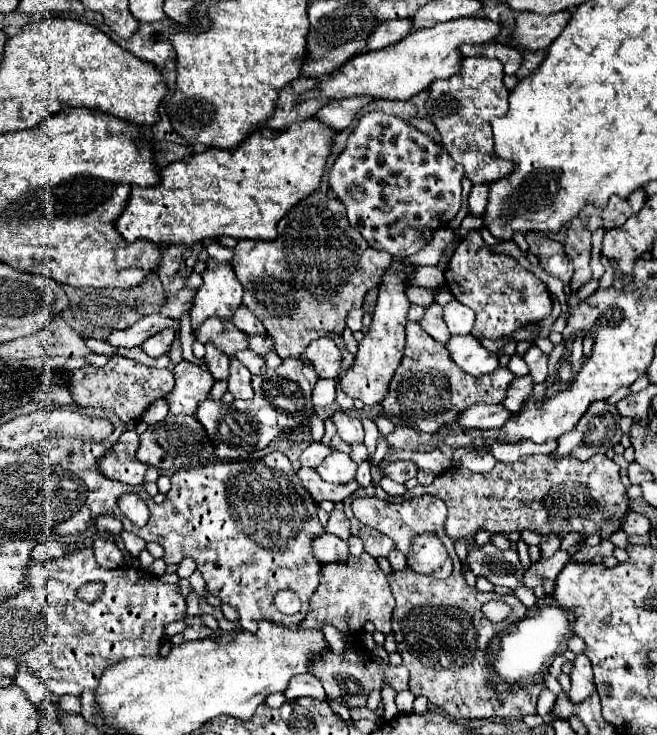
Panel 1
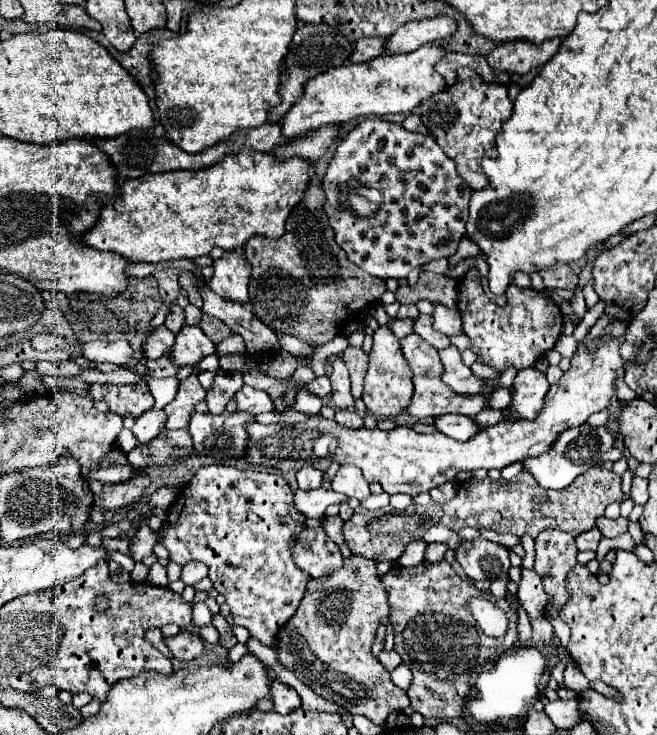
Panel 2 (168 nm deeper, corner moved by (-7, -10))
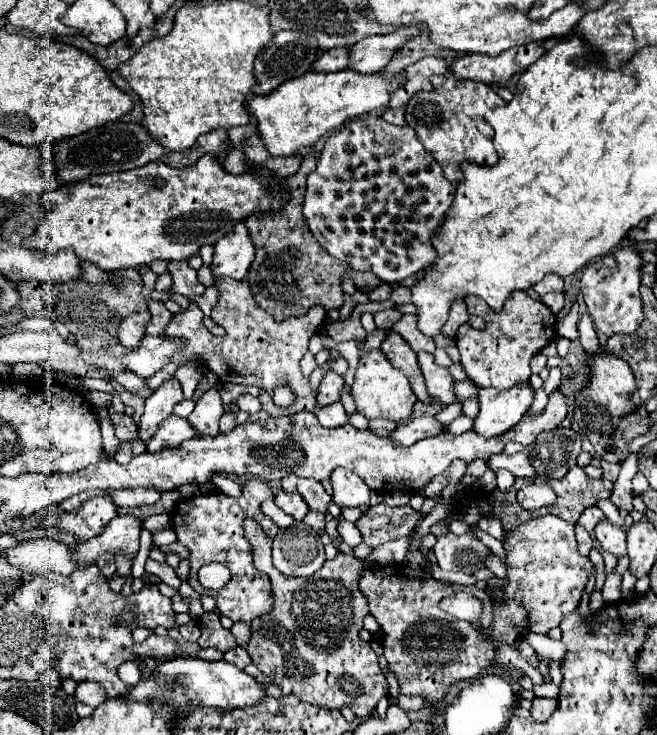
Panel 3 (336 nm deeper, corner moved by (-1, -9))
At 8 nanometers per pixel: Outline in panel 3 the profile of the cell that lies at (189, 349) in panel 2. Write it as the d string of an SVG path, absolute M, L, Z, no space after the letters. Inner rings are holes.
M144 336L144 340L140 340L140 346L124 354L120 362L128 372L138 374L142 378L150 378L154 376L154 372L166 366L172 354L180 348L182 348L180 340L170 340L162 336Z

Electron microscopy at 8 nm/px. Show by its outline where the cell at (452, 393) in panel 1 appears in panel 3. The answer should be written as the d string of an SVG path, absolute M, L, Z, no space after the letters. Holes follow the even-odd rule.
M388 332L380 350L390 360L390 364L394 368L398 368L400 372L406 374L406 378L410 380L410 386L412 386L414 394L418 396L418 400L422 400L422 402L432 400L426 392L426 384L424 384L424 376L420 372L420 366L416 364L416 354L408 344L404 344L404 338L400 338L400 334Z

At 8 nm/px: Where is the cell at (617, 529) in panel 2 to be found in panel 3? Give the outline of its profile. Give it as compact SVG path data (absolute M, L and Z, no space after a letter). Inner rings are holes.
M590 506L588 510L584 510L584 514L580 514L580 518L578 518L578 524L582 524L582 526L590 532L590 536L592 536L596 548L598 548L598 542L596 542L596 538L594 538L594 528L596 528L596 524L598 524L602 518L604 518L604 514L602 514L602 510L596 508L596 506Z

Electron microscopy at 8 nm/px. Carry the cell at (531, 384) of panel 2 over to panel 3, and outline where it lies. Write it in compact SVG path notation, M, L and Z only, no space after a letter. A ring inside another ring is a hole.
M514 386L512 390L480 388L478 390L480 412L474 420L472 430L486 438L504 434L520 422L524 412L530 408L532 400L534 400L532 386L526 388Z

